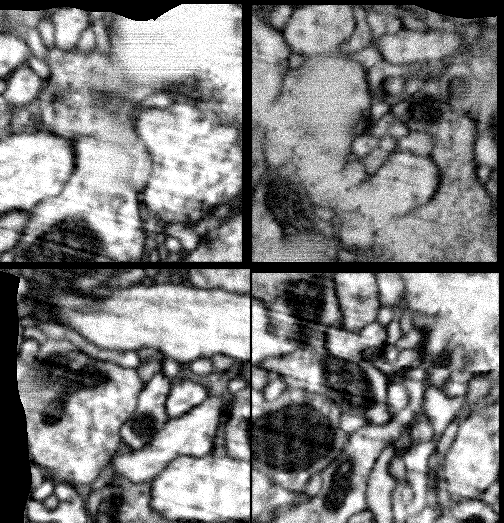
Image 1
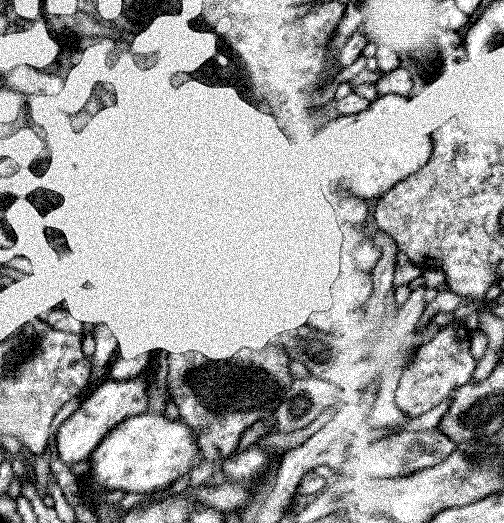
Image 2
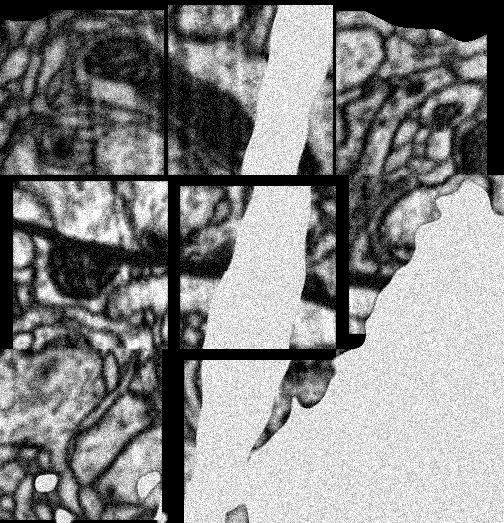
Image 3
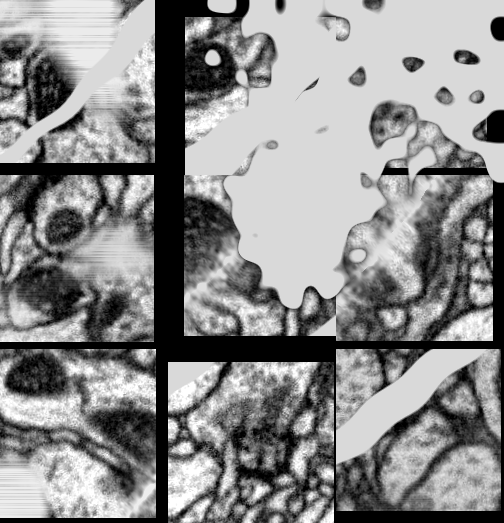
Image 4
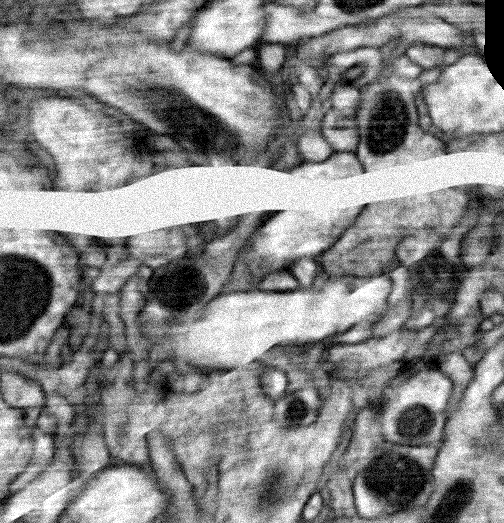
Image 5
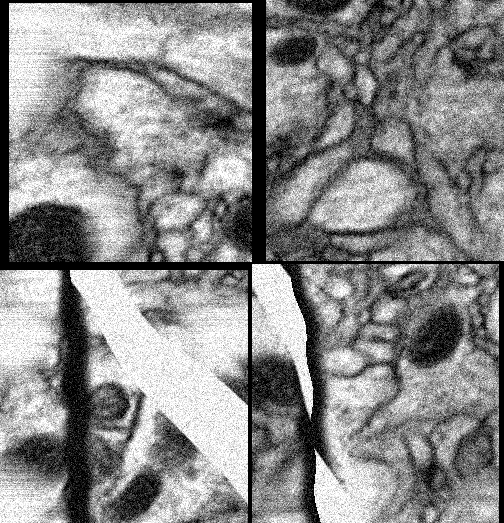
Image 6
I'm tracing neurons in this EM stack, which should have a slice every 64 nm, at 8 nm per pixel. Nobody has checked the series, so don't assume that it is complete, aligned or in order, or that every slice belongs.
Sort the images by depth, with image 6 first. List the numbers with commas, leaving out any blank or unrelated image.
6, 5, 4, 3, 2, 1

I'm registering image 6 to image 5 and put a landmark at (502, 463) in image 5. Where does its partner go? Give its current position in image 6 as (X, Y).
(193, 457)

